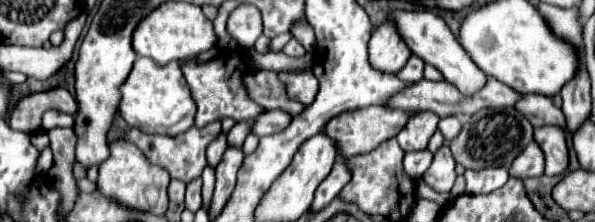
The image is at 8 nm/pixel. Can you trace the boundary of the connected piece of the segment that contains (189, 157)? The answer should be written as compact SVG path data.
M214 121L214 125L206 125L202 129L192 127L186 133L182 133L180 137L162 137L162 135L146 135L146 133L138 133L138 129L128 129L122 137L126 137L128 141L134 141L138 145L138 149L142 149L142 153L150 159L150 163L154 165L162 165L170 177L180 179L184 183L192 181L194 177L200 177L200 173L206 167L206 147L222 133L220 121Z

